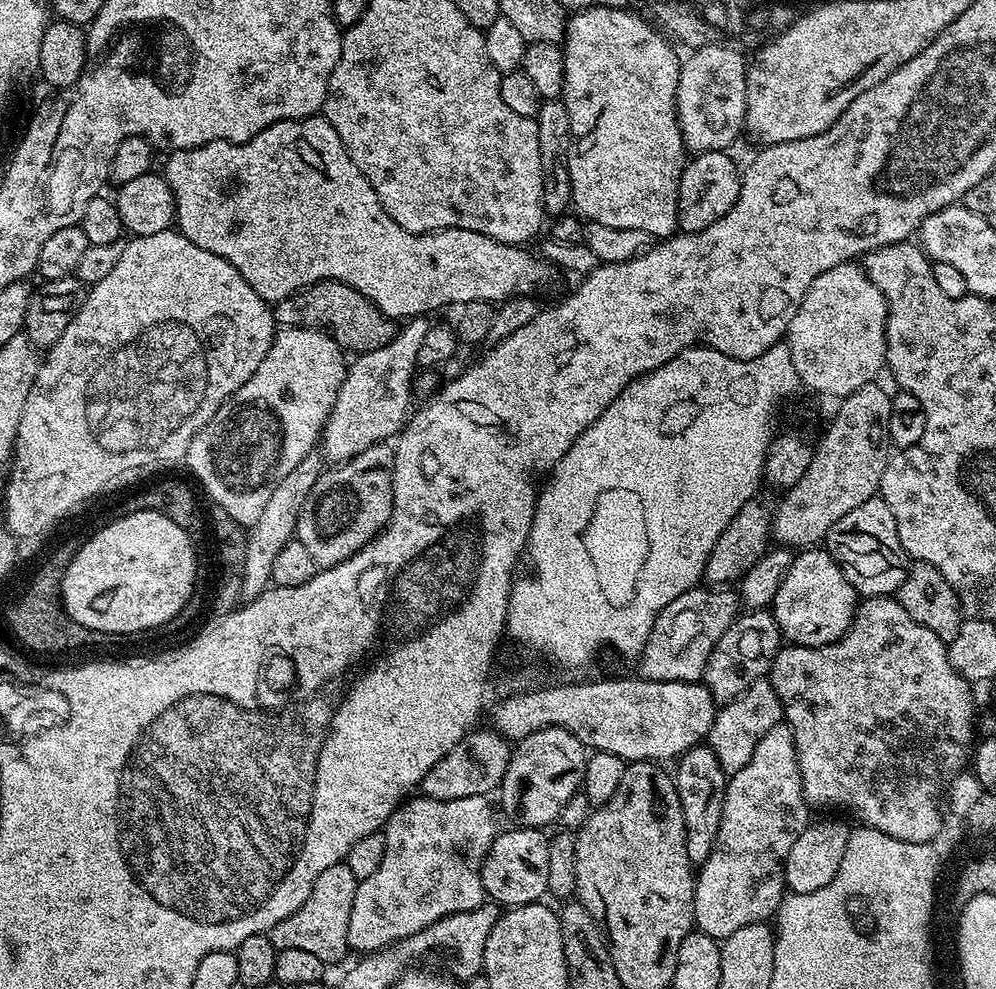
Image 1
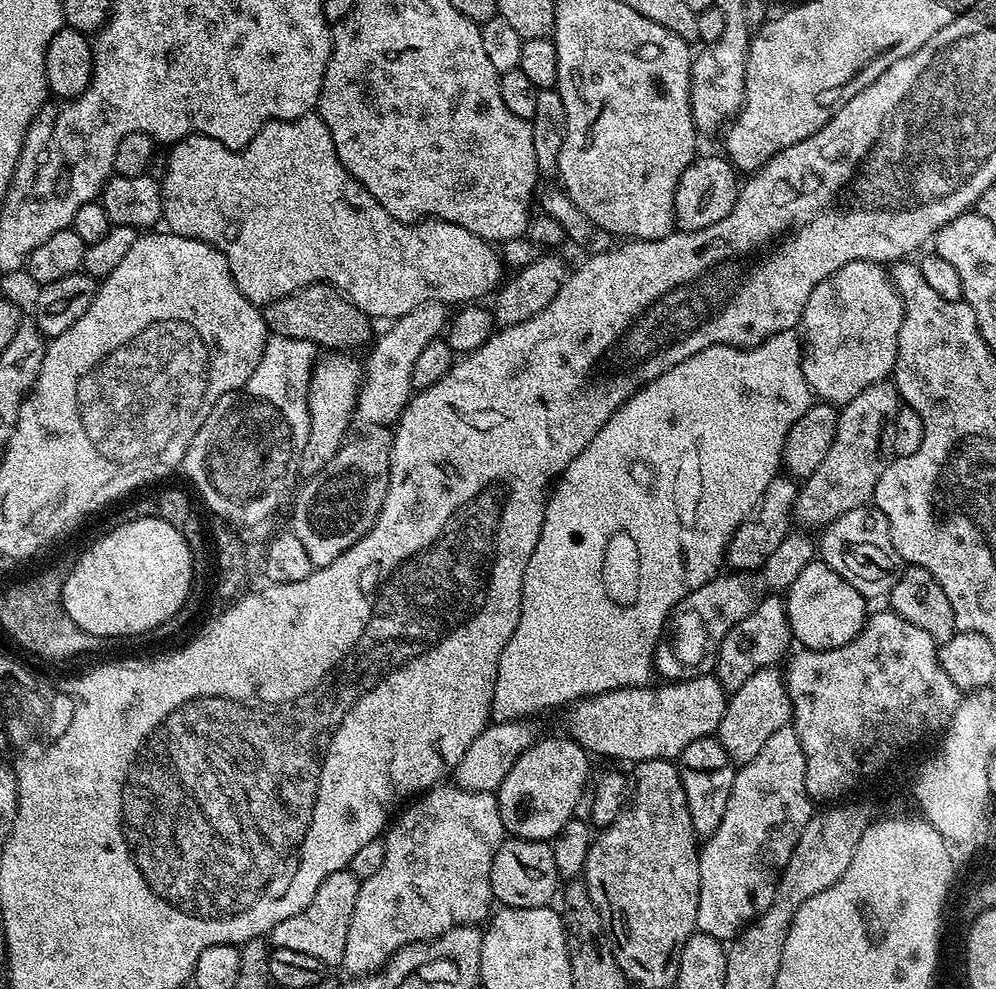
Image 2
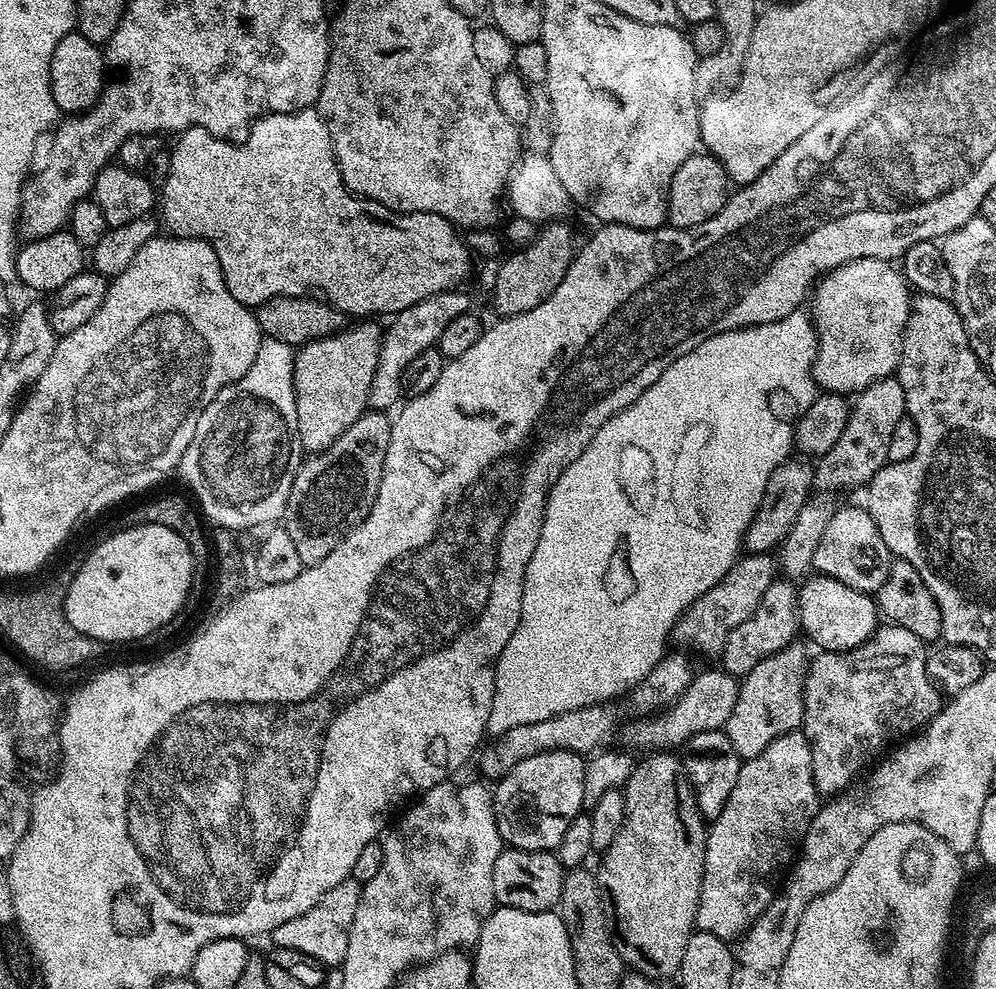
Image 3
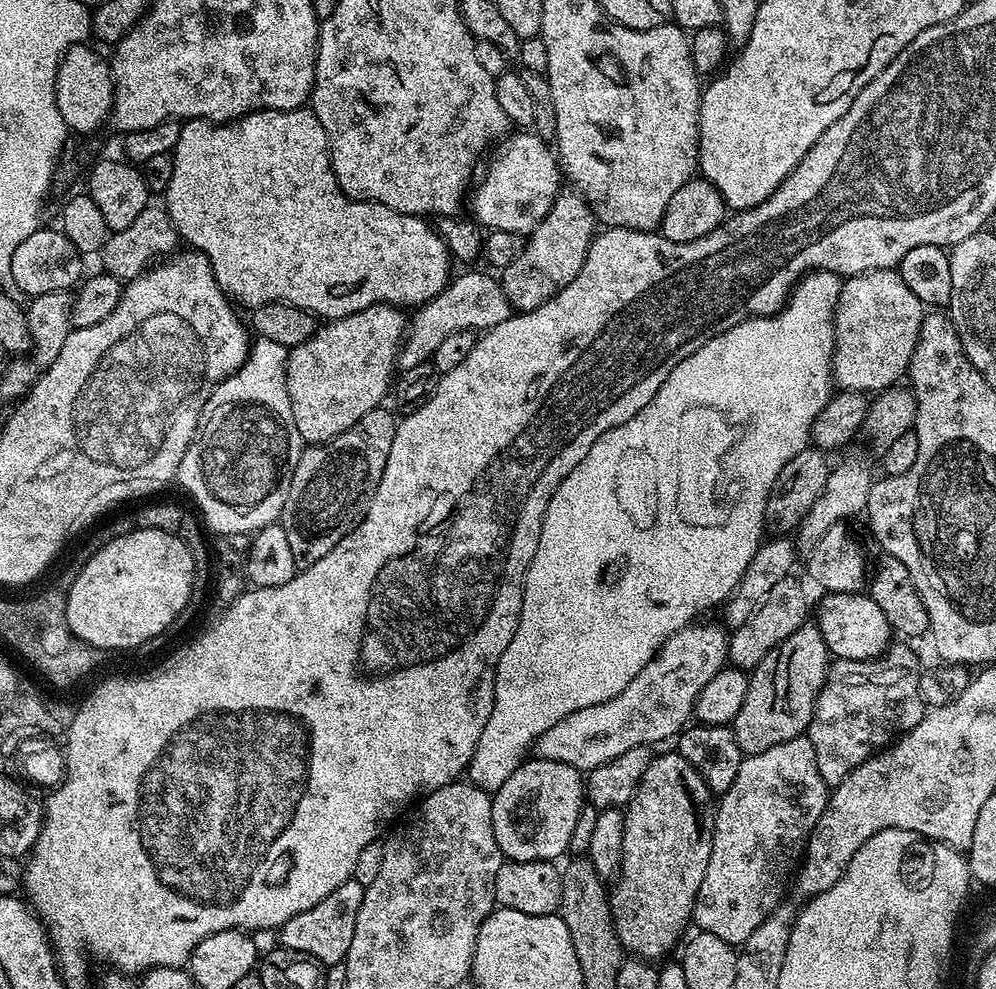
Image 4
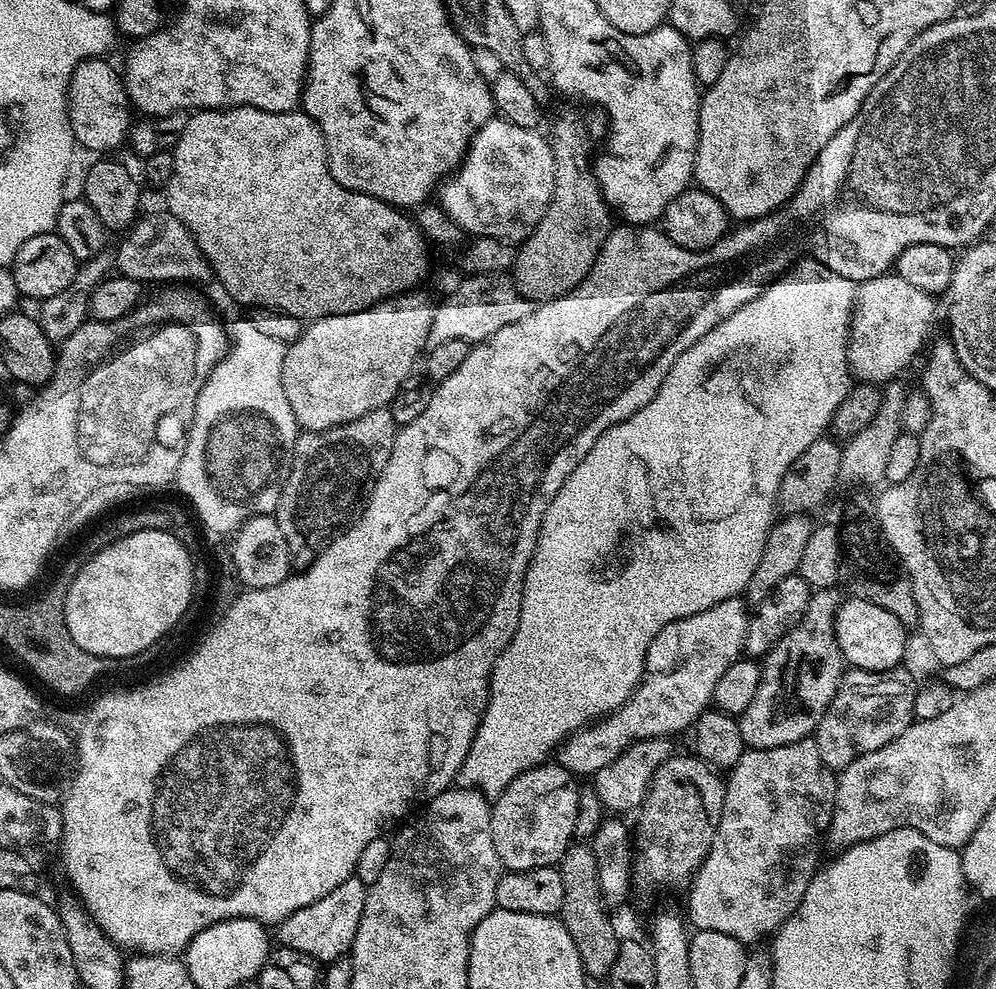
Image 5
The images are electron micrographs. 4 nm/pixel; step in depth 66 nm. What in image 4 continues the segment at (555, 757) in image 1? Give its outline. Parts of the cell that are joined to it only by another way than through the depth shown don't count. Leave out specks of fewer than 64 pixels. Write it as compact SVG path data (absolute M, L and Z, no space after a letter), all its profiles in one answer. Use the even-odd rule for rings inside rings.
M525 759L524 763L502 782L502 786L492 796L492 825L494 838L500 847L501 857L505 861L538 862L539 860L559 861L563 852L569 851L568 843L574 834L574 825L578 822L578 814L586 806L586 780L574 766L566 766L566 762L550 762L549 760Z

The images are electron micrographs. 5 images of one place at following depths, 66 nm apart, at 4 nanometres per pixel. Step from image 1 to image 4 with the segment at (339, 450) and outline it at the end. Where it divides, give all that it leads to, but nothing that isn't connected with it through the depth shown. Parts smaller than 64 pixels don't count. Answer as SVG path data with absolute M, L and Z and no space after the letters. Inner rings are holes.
M464 270L464 273L453 275L449 279L442 291L432 300L419 305L415 309L416 313L411 313L410 323L406 329L406 335L403 344L400 345L400 355L398 364L401 369L413 368L419 364L431 361L434 350L438 350L438 345L450 338L450 334L459 332L476 332L477 330L487 330L498 326L498 322L506 322L508 316L513 315L514 309L511 302L506 298L502 290L499 279L488 272L472 272L476 270Z

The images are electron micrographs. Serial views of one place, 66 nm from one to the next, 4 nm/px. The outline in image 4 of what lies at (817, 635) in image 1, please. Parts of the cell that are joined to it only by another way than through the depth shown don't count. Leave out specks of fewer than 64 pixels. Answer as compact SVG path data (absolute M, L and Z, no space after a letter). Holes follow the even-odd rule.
M863 591L859 592L830 592L824 595L821 595L820 605L815 605L814 608L814 623L820 627L822 630L822 638L824 639L824 645L829 650L829 653L836 660L874 660L877 656L883 656L885 652L888 651L890 645L894 640L894 633L892 631L892 627L890 626L890 622L886 622L886 614L882 614L881 608L878 607L878 602L874 602L872 600L871 595L865 594Z

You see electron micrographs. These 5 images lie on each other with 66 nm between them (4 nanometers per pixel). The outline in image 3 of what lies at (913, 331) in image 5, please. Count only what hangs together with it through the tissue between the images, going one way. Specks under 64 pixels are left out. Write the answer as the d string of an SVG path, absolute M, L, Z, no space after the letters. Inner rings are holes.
M858 259L827 273L812 298L813 324L819 338L812 367L817 387L850 396L876 381L889 379L903 356L911 297L903 273L887 260Z

